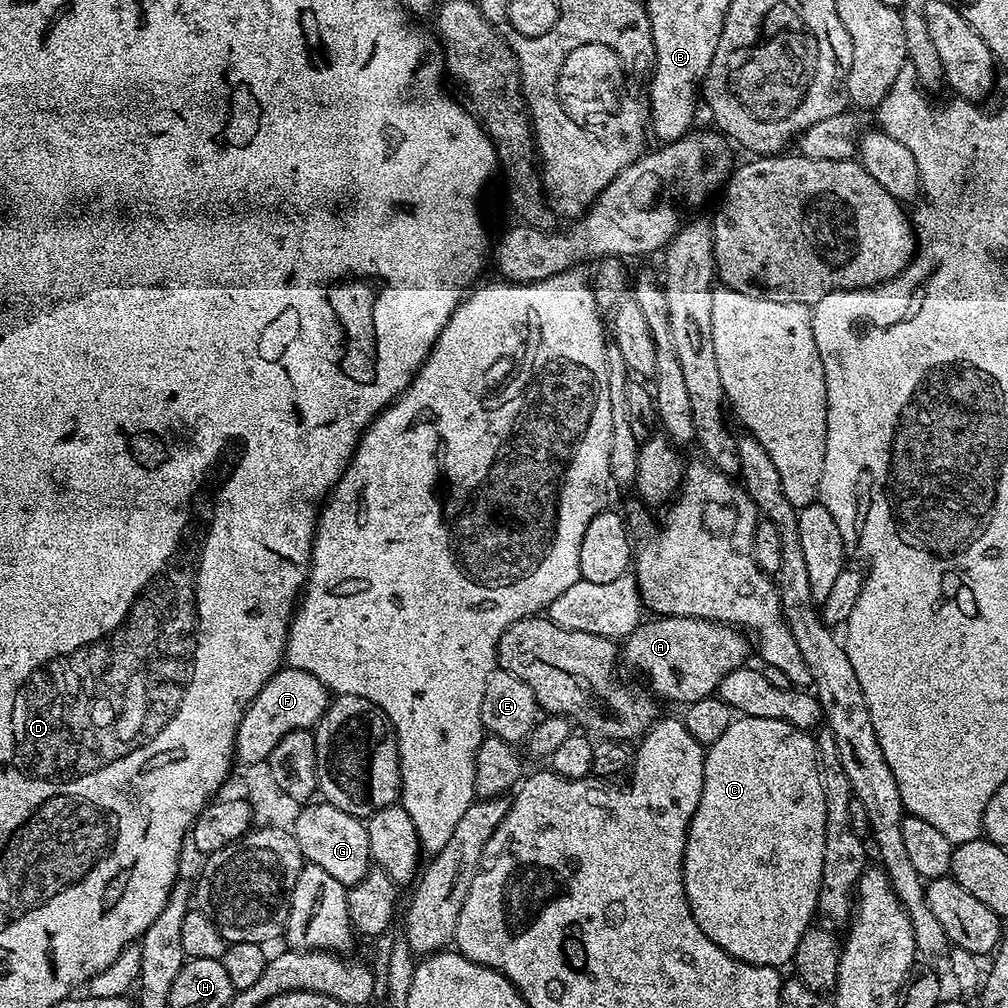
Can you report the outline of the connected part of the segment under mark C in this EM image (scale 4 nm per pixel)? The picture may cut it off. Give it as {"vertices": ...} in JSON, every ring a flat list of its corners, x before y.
{"vertices":[[740,716,733,719,730,730,718,738,718,742,707,745,704,758,704,785,702,798,698,802,698,810,694,810,694,818,688,827,686,850,684,851,684,889,690,910,694,914,694,922,726,954,744,964,770,966,777,970,783,964,793,963,798,942,802,942,802,934,813,923,820,902,820,883,822,882,822,866,824,865,824,847,826,846,826,798,822,794,820,781,820,762,818,744,811,740,809,733,803,728,795,728,774,718,754,718]]}

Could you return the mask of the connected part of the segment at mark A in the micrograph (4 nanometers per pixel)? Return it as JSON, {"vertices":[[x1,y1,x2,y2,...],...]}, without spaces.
{"vertices":[[661,616,651,619,643,621,625,638,622,654,623,657,625,654,630,665,645,672,651,686,668,700,680,701,684,706,700,701,719,689,722,678,726,678,730,670,738,670,749,663,748,640,740,633,743,631,739,627,689,616]]}

